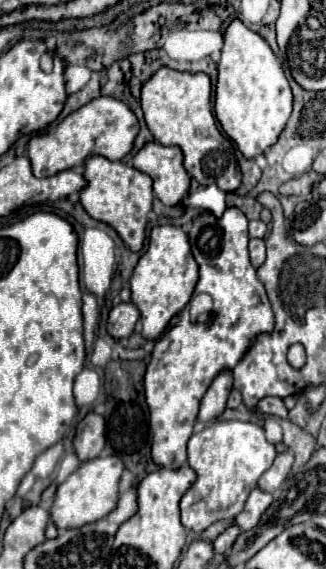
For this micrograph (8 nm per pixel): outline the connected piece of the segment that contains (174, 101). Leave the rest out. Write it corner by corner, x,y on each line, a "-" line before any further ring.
160,68
142,86
142,110
146,124
158,144
182,148
184,168
194,180
204,186
218,184
220,190
234,192
242,180
242,174
238,172
232,142
218,130
218,126
214,126
210,96
212,84
206,74

